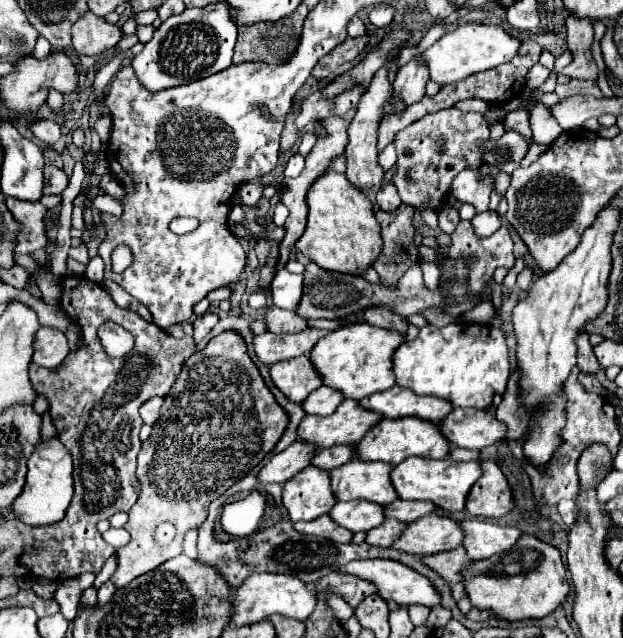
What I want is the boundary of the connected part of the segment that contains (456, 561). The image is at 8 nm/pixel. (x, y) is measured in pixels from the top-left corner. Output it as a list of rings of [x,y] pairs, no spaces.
[[[457,547],[453,551],[435,553],[435,555],[425,555],[423,563],[435,569],[449,583],[455,601],[465,597],[465,585],[461,585],[461,569],[465,569],[465,565],[471,565],[473,561],[465,553],[463,547]]]

